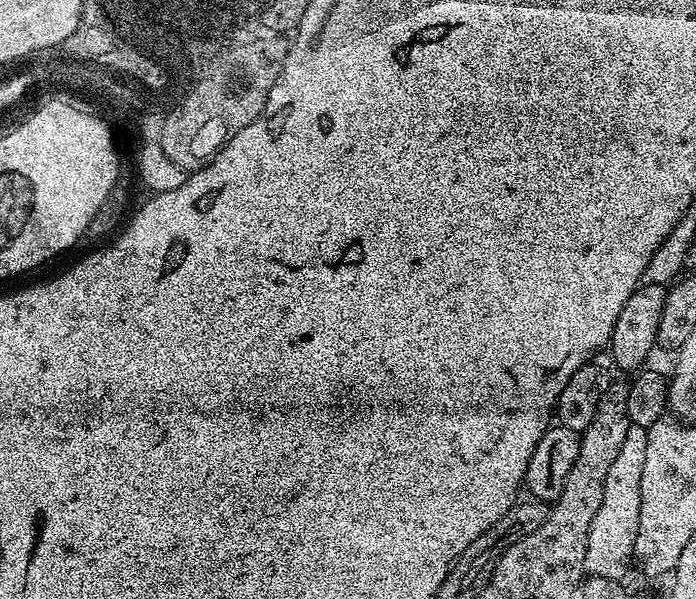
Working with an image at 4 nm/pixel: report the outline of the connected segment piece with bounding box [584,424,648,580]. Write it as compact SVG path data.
M629 424L626 438L622 442L622 450L618 450L618 458L614 458L610 474L606 474L606 490L602 494L602 506L598 506L598 514L594 514L586 546L584 570L588 576L619 580L625 575L623 572L627 570L628 564L630 568L633 563L634 538L638 534L638 514L642 506L640 483L642 462L646 462L647 437L647 428Z

